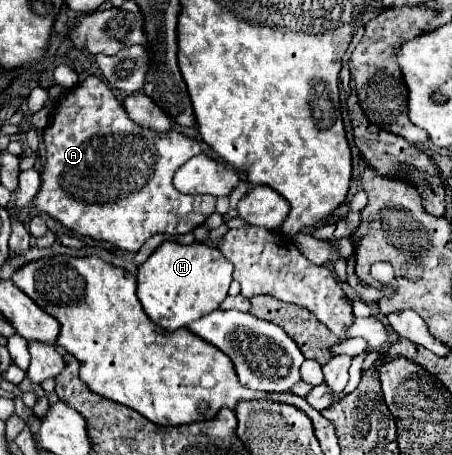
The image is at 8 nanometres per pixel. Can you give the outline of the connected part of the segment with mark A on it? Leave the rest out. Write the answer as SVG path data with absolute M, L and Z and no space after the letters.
M87 76L81 84L63 92L55 102L51 124L43 132L47 144L47 164L41 172L41 188L33 200L39 214L47 214L75 234L111 242L127 252L139 252L153 234L185 234L205 222L215 212L213 196L189 196L173 188L171 178L177 166L201 152L201 144L181 132L155 132L135 124L125 106L117 100L107 82Z

